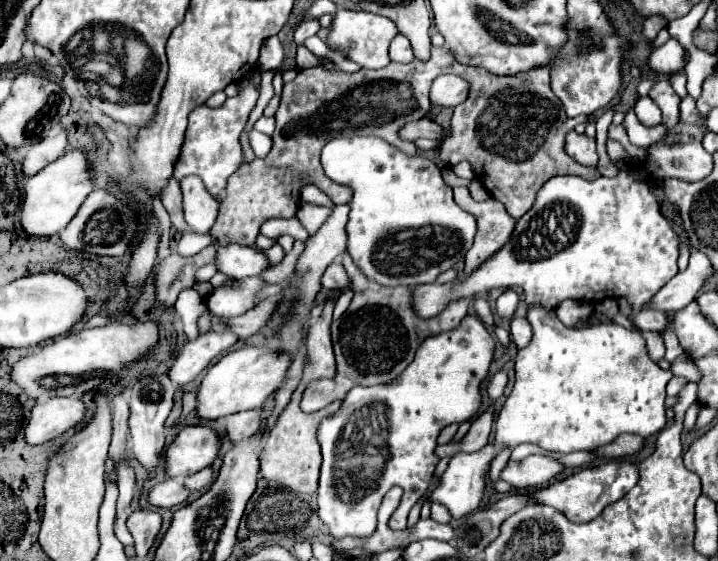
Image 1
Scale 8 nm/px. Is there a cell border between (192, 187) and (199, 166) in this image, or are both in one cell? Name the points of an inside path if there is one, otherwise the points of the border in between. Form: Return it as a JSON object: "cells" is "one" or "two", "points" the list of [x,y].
{"cells":"two","points":[[180,183],[183,181],[183,178],[188,178],[189,176],[199,177],[203,181],[203,186],[207,189],[207,192],[216,199],[219,199]]}

